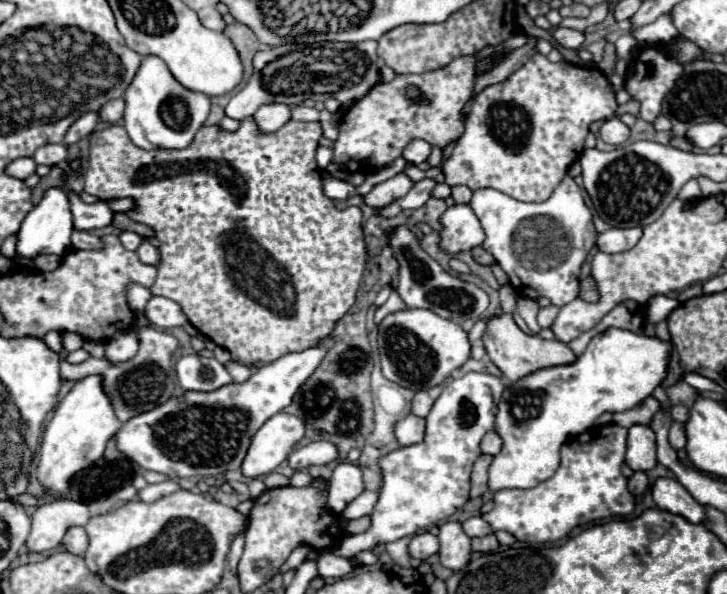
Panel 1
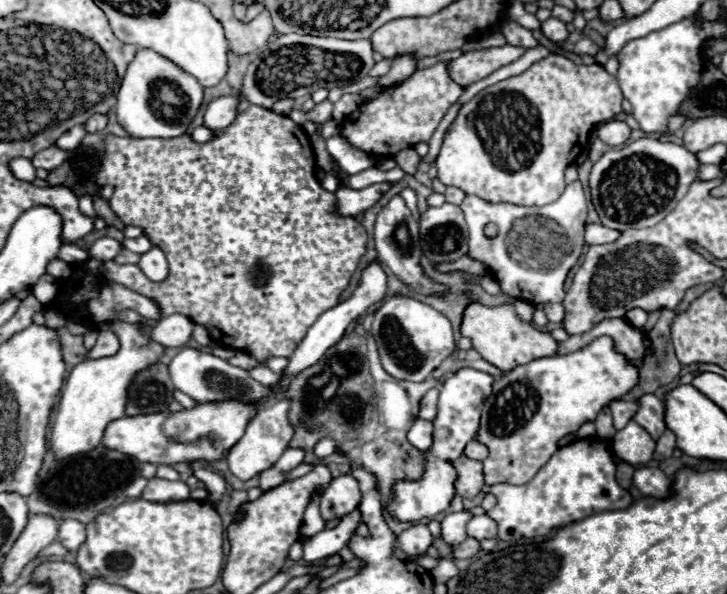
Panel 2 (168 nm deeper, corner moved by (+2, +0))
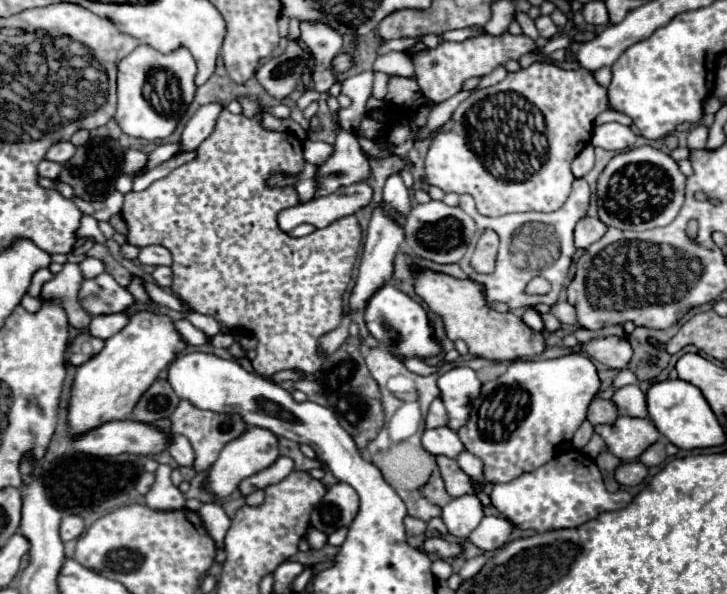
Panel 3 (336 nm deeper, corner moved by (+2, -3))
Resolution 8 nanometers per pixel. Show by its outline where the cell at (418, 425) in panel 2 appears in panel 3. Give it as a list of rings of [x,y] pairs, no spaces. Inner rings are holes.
[[[444,426],[444,428],[434,428],[434,430],[424,430],[424,434],[422,434],[422,446],[424,446],[430,454],[434,454],[434,456],[444,454],[444,456],[448,456],[448,458],[456,458],[456,456],[464,450],[462,440],[460,440],[458,434],[456,434],[452,428],[448,428],[448,426]]]

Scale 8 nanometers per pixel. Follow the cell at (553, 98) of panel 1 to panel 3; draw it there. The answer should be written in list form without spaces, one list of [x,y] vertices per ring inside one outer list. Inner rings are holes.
[[[534,62],[528,68],[508,74],[490,88],[474,90],[432,138],[426,156],[426,182],[444,192],[470,194],[484,216],[504,216],[510,212],[554,212],[570,194],[576,180],[570,164],[590,142],[594,118],[608,110],[608,92],[596,84],[588,70],[562,70],[550,62]]]

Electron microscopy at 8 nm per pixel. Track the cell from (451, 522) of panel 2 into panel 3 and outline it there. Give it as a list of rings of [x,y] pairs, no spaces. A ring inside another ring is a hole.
[[[464,494],[452,498],[442,508],[442,520],[448,526],[448,532],[456,538],[468,538],[468,534],[484,518],[484,506],[476,494]]]

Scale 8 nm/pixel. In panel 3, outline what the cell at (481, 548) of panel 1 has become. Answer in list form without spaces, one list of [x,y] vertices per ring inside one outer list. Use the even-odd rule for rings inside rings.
[[[440,536],[426,538],[424,544],[422,544],[422,550],[428,552],[428,554],[432,554],[432,556],[438,556],[438,558],[442,558],[442,560],[452,558],[452,556],[458,556],[458,554],[462,552],[456,542],[448,542],[448,540],[440,538]]]

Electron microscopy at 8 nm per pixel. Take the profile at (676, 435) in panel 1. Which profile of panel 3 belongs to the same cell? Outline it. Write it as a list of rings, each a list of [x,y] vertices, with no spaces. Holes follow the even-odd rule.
[[[656,442],[652,444],[650,448],[646,448],[642,454],[640,454],[640,462],[644,466],[658,466],[666,460],[666,450],[664,450],[664,444],[662,442]]]

